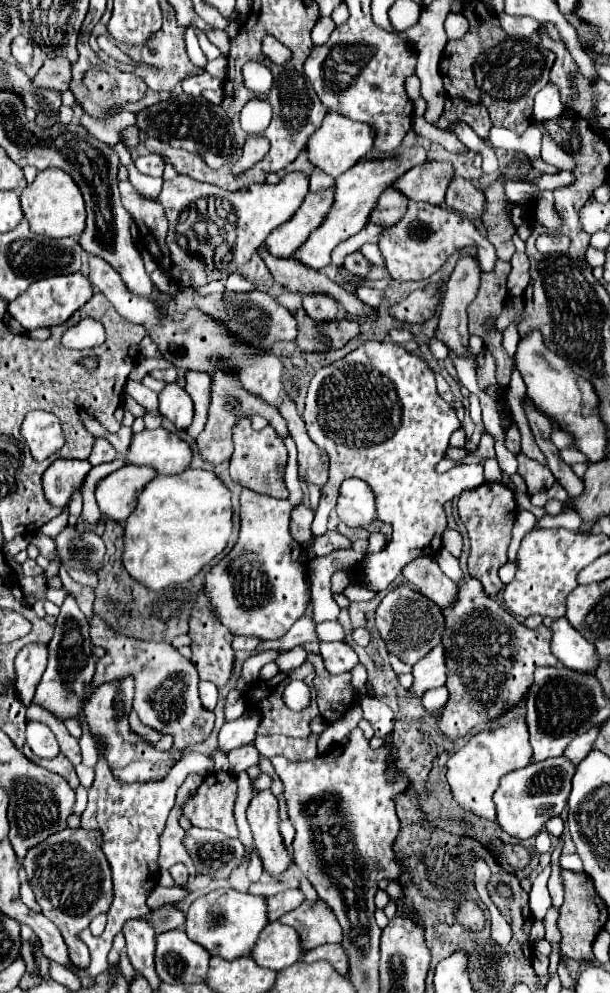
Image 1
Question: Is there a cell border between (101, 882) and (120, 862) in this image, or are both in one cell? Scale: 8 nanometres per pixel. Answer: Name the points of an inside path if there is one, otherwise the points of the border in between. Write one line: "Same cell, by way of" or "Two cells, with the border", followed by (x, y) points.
Two cells, with the border (80, 826), (88, 830), (98, 829), (102, 833), (102, 850), (109, 860), (114, 889), (114, 899), (107, 914)

